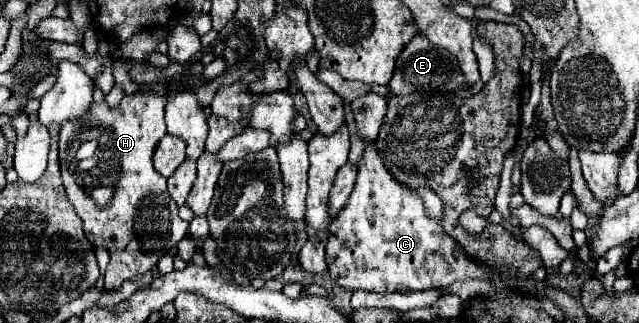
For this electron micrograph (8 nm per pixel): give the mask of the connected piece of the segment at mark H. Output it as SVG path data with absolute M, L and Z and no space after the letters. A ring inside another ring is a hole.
M140 89L124 95L116 107L110 107L106 101L92 103L80 119L70 119L60 125L58 157L64 189L84 223L88 241L94 247L106 247L110 253L110 263L104 273L106 293L120 289L124 281L152 271L158 259L188 233L188 223L178 217L178 205L168 195L166 179L152 167L156 143L166 135L164 105L164 95ZM92 141L94 153L86 159L80 157L82 145ZM90 159L94 159L94 165L84 167L84 161ZM96 187L110 187L114 191L108 205L100 207L90 199Z

